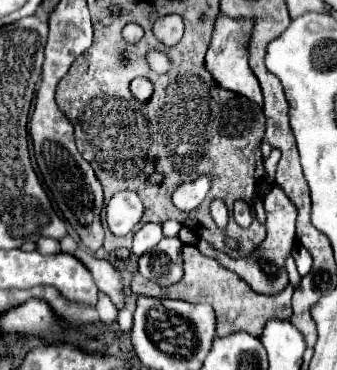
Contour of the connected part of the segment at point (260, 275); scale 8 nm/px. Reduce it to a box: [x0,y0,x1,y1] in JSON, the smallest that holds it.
[198,185,296,295]

